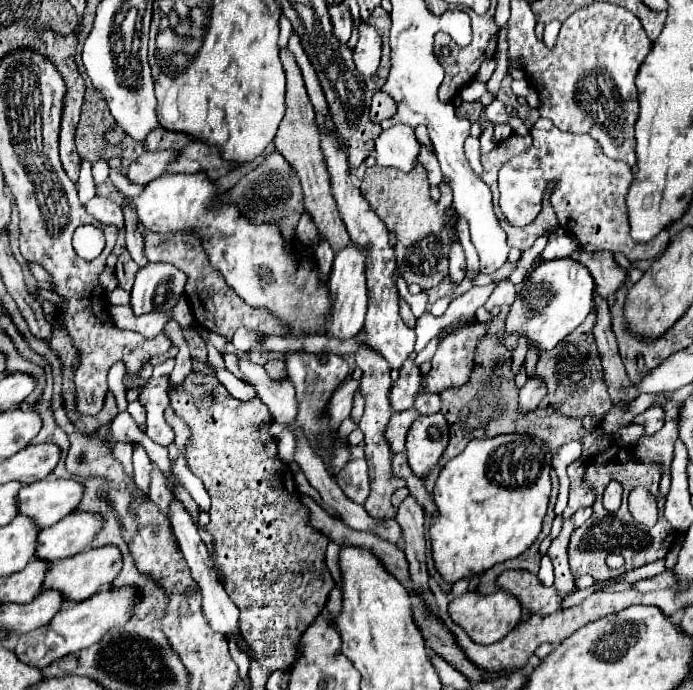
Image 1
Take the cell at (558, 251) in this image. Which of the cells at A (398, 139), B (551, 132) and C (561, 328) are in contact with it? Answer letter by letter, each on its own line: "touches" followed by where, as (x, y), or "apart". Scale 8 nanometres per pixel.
A: apart
B: touches (572, 233)
C: touches (556, 258)

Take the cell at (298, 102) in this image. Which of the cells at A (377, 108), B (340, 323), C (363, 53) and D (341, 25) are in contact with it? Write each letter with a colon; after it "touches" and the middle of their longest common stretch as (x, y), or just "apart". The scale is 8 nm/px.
A: apart
B: touches (342, 246)
C: apart
D: apart

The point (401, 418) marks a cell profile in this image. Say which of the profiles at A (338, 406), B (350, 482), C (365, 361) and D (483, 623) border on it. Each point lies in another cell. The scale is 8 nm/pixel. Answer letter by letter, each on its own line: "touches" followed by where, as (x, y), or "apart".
A: apart
B: apart
C: touches (386, 436)
D: apart

